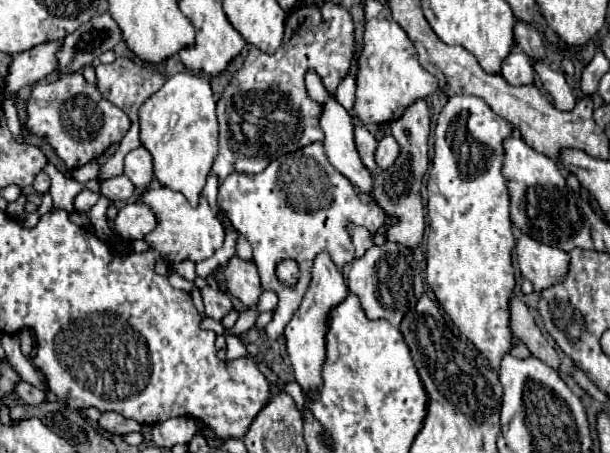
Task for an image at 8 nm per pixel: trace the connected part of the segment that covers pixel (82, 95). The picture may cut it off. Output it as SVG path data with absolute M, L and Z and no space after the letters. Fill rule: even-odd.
M75 71L59 77L57 81L41 81L33 85L31 97L27 101L25 127L29 133L45 139L55 149L55 153L65 161L67 169L77 169L93 161L95 157L103 155L103 151L109 145L119 143L131 127L131 123L119 107L105 101L97 87L89 85L83 79L81 71ZM63 101L67 111L63 111Z

